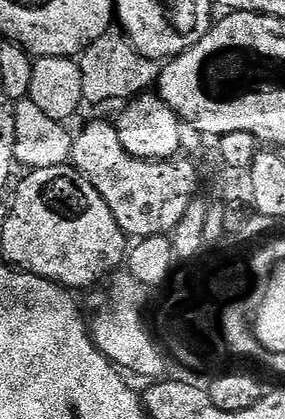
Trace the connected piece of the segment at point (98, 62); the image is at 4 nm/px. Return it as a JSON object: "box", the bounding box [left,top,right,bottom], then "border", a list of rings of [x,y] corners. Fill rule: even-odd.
{"box":[78,33,162,103],"border":[[[101,33],[84,48],[78,62],[82,73],[84,103],[112,103],[115,99],[131,100],[157,86],[162,70],[154,59],[143,59],[123,34]]]}

